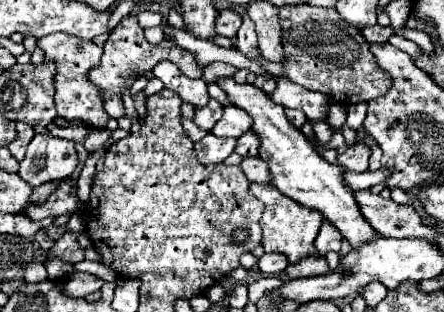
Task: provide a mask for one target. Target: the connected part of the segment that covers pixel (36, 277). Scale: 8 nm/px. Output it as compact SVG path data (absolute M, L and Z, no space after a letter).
M30 263L24 271L24 281L26 283L42 283L46 281L46 267L42 263Z

